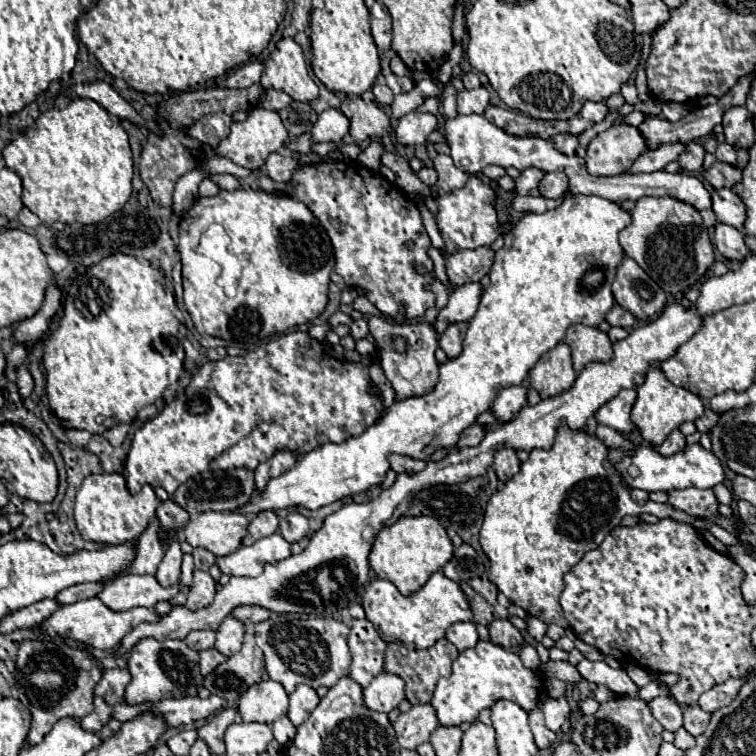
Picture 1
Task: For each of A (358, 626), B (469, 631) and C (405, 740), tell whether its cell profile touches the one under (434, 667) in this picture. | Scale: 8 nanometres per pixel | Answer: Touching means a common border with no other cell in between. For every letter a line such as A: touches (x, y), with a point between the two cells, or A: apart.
A: touches (384, 656)
B: touches (452, 644)
C: touches (421, 703)

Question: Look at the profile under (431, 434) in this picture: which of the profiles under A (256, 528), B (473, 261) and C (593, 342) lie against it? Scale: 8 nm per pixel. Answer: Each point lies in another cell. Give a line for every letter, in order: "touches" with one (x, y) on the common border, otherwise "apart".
A: touches (262, 510)
B: touches (492, 263)
C: touches (578, 323)

